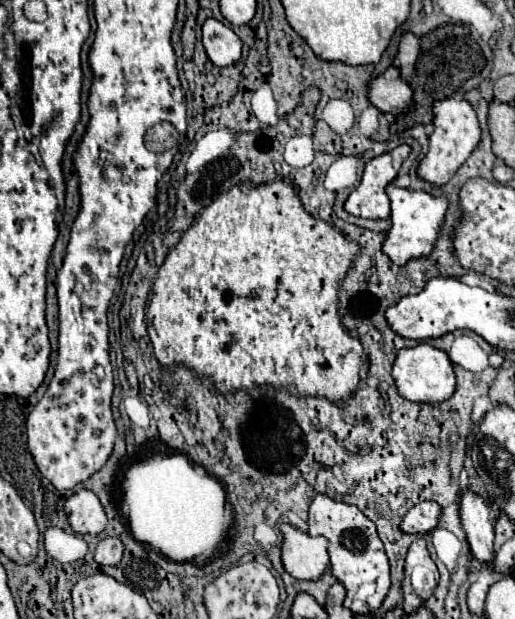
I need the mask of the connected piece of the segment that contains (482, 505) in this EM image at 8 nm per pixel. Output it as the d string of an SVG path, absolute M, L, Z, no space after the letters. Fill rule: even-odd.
M471 490L461 494L461 526L467 534L473 558L485 566L493 564L495 534L491 526L491 506L485 496L473 494Z

